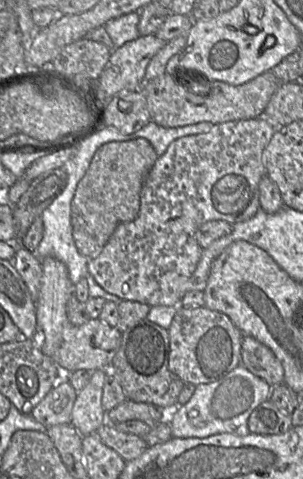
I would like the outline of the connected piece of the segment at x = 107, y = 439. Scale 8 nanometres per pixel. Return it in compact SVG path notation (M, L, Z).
M107 421L98 428L95 435L116 451L125 462L139 457L148 448L143 437L119 431Z

